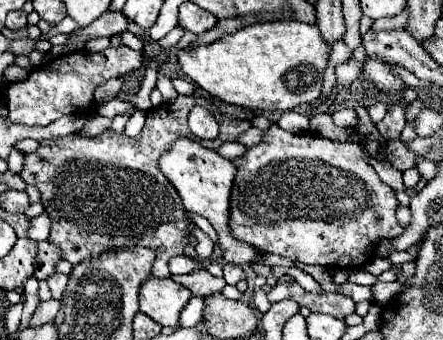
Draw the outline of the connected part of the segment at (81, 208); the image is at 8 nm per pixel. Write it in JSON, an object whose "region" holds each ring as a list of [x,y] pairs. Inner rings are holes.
{"region":[[[180,95],[174,103],[164,103],[160,107],[154,107],[146,113],[146,125],[138,137],[126,137],[114,131],[104,131],[96,137],[82,137],[80,133],[74,133],[62,139],[40,141],[40,147],[36,151],[24,153],[24,167],[20,171],[20,177],[24,179],[24,183],[34,185],[40,191],[40,201],[44,205],[44,211],[52,221],[48,243],[60,247],[62,259],[74,265],[82,259],[100,255],[108,249],[146,245],[158,249],[158,259],[152,269],[152,275],[170,277],[168,261],[170,257],[184,253],[184,247],[188,243],[186,235],[190,235],[190,231],[188,231],[188,223],[184,221],[182,201],[178,199],[174,187],[170,187],[162,171],[158,171],[158,159],[162,153],[168,151],[174,139],[178,137],[196,139],[188,129],[188,113],[194,105],[206,107],[206,103],[212,107],[212,103],[204,97]]]}

